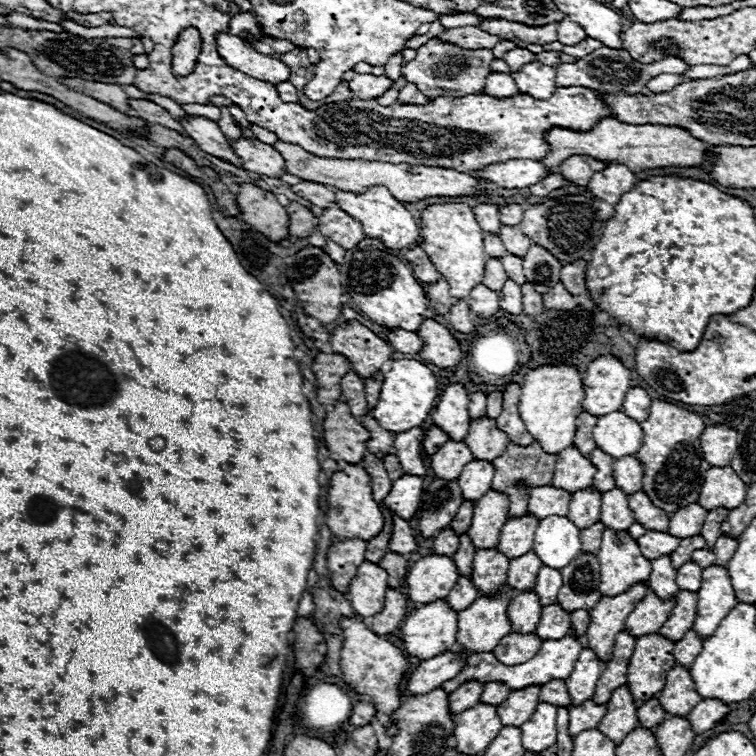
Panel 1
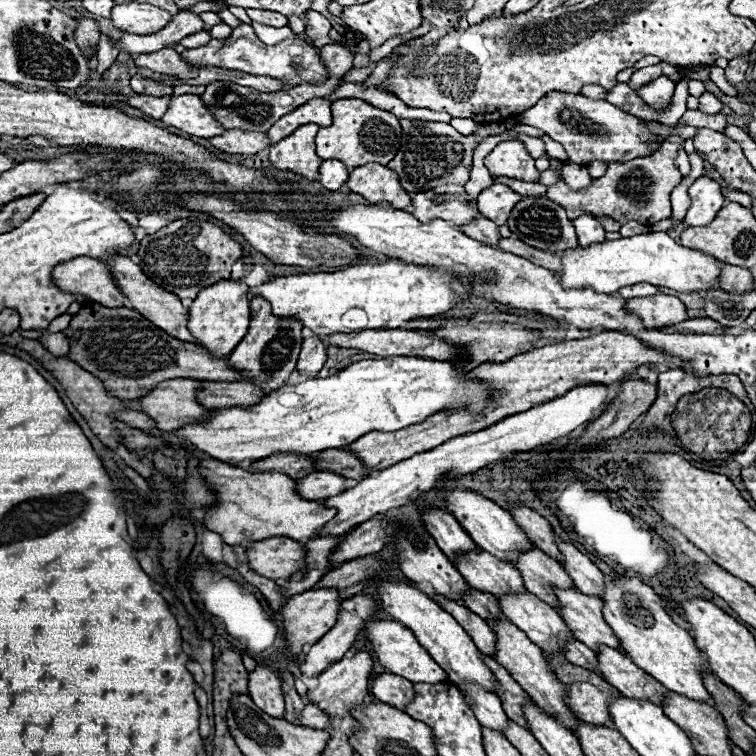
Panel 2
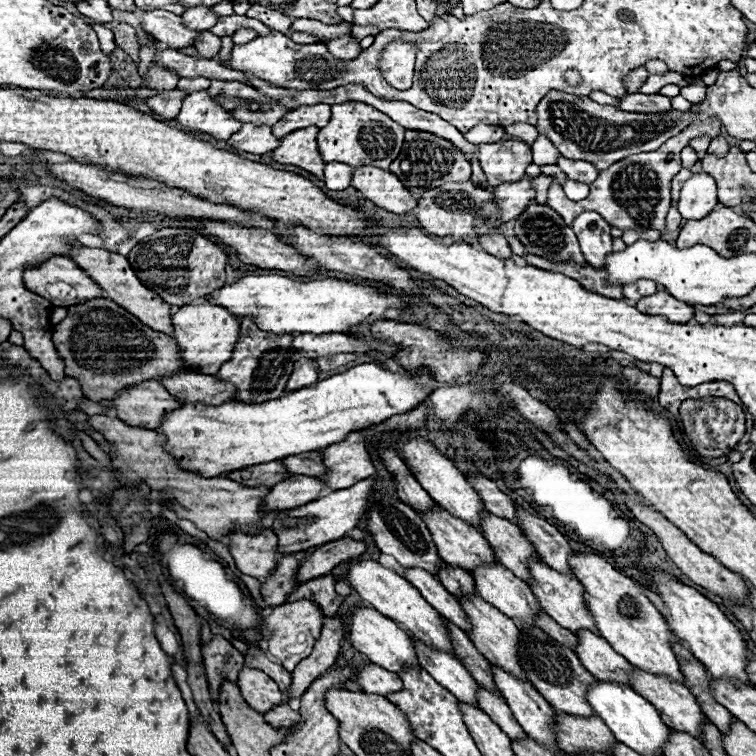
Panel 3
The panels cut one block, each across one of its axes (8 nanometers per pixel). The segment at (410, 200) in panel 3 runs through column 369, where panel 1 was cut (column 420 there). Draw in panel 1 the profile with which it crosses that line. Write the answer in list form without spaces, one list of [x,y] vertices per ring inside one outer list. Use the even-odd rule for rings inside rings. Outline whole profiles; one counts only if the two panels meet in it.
[[[282,140],[274,142],[274,148],[278,148],[278,152],[282,152],[282,158],[284,158],[284,172],[292,174],[292,176],[298,176],[302,180],[318,180],[318,184],[330,184],[334,188],[340,188],[340,190],[348,190],[348,192],[364,192],[366,188],[370,186],[386,186],[390,188],[390,192],[402,200],[402,202],[418,202],[422,198],[428,198],[428,196],[462,196],[462,194],[480,194],[484,190],[484,182],[476,180],[474,176],[470,174],[462,174],[462,172],[456,172],[456,170],[450,170],[450,168],[434,168],[434,166],[412,166],[412,164],[388,164],[388,162],[366,162],[366,160],[336,160],[336,158],[320,158],[320,156],[314,156],[310,152],[306,152],[304,148],[296,146],[296,144],[286,144]]]

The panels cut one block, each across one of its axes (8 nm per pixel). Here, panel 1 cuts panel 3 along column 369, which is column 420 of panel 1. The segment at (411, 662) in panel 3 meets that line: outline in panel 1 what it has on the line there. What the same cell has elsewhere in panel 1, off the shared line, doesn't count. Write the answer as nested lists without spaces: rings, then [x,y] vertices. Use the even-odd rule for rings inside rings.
[[[446,600],[424,604],[402,622],[402,640],[410,656],[432,658],[456,644],[458,612]]]

